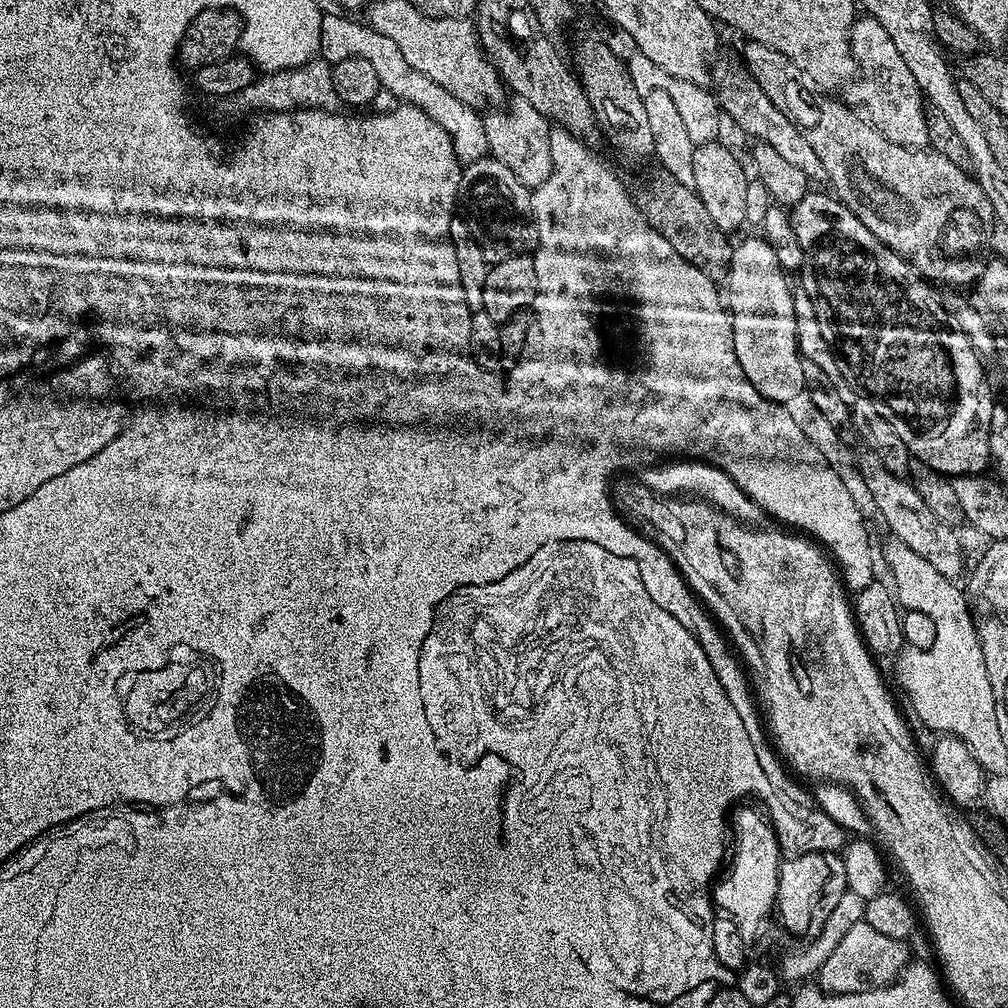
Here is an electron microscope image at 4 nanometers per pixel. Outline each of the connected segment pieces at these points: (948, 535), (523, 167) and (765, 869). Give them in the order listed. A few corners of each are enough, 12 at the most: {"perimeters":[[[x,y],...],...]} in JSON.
{"perimeters":[[[878,454],[855,457],[891,535],[959,581],[957,533]],[[526,98],[483,113],[488,151],[529,190],[552,173],[550,121]],[[737,807],[730,872],[713,885],[744,941],[773,913],[780,844],[756,810]]]}

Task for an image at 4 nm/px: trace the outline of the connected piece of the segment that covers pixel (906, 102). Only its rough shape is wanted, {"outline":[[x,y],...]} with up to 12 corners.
{"outline":[[861,15],[848,41],[872,87],[872,127],[928,144],[926,100],[885,27]]}

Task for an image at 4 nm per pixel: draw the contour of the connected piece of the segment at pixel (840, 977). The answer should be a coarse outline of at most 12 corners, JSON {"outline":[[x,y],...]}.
{"outline":[[865,922],[820,967],[819,991],[841,996],[892,983],[908,946]]}

